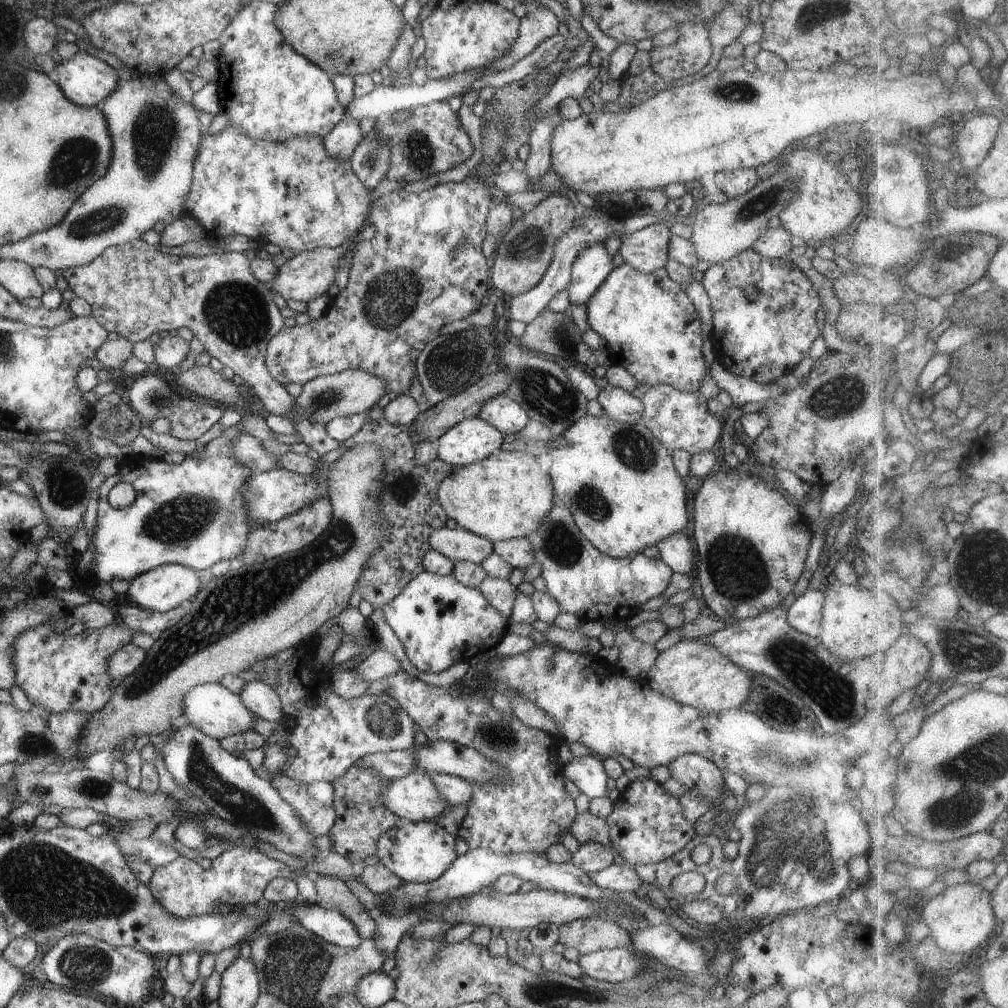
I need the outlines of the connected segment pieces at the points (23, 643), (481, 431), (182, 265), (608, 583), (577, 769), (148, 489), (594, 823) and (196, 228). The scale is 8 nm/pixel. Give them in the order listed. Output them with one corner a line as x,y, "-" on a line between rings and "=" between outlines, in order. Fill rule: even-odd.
117,622
112,626
100,629
85,629
82,634
68,636
66,632
58,633
50,624
38,624
32,630
26,630
12,644
12,664
16,668
15,686
20,686
32,704
38,704
49,712
88,712
92,715
104,708
112,696
114,679
108,674
106,662
118,651
118,648
131,643
132,632
126,626
=
479,417
458,422
437,441
437,459
458,467
478,462
501,449
505,436
=
140,239
119,246
110,246
89,264
68,268
63,276
76,297
83,298
90,304
91,317
108,333
115,332
133,345
139,340
148,339
152,334
173,334
180,328
188,328
204,345
210,357
231,368
235,375
244,380
247,388
254,389
257,406
264,406
270,415
286,417
292,421
298,435
310,449
322,456
339,448
340,442
328,436
324,425
312,422
310,418
298,418
296,414
292,414
296,412
294,397
290,396
286,388
274,380
266,369
265,357
270,338
285,328
285,319
274,303
275,294
270,286
258,282
250,272
249,253
221,251
196,258
173,256
=
552,506
546,514
538,530
532,532
527,539
534,546
534,562
540,564
541,578
545,582
546,591
558,604
560,613
571,613
580,618
580,622
627,622
642,611
642,604
650,598
660,596
670,584
673,570
662,560
634,554
626,558
613,558
600,552
578,530
572,520
570,510
564,506
=
593,754
572,758
562,768
563,776
571,780
590,800
608,796
609,777
604,769
603,760
599,756
=
222,435
220,438
216,438
215,440
212,440
212,442
208,442
208,444
206,444
203,448
205,450
200,449
198,454
196,453
196,456
191,455
190,449
187,452
186,458
184,458
180,464
167,464
162,459
152,459
143,456
135,456
124,459
118,465
118,472
116,472
114,476
110,476
110,478
106,478
106,480
102,482
102,486
99,488
100,497
98,502
97,522
93,535
89,537
88,544
88,550
92,550
92,554
94,554
94,564
92,564
91,570
94,571
94,576
96,576
98,580
107,583
111,583
114,579
126,580
130,582
136,576
140,576
140,574
168,564
178,564
192,568
192,570
201,571
211,569
213,565
221,560
230,559
237,562
237,557
240,555
240,552
242,552
242,548
246,545
248,534
251,534
252,532
252,528
248,526
248,510
246,510
246,506
244,506
242,502
244,502
246,482
248,482
248,478
250,478
253,472
236,460
236,456
234,456
234,444
232,444
232,440
230,440
228,436
-
122,481
132,484
136,500
125,508
113,508
110,504
108,504
106,496
110,493
110,490
116,486
116,484
119,484
=
589,811
583,812
577,814
569,830
580,845
586,844
586,842
606,845
614,850
614,862
625,862
624,858
620,856
620,852
612,846
609,827
605,819
593,816
=
183,213
178,220
174,220
160,233
160,243
164,246
174,248
182,246
187,242
198,242
202,238
208,237
206,230
194,216
189,213

